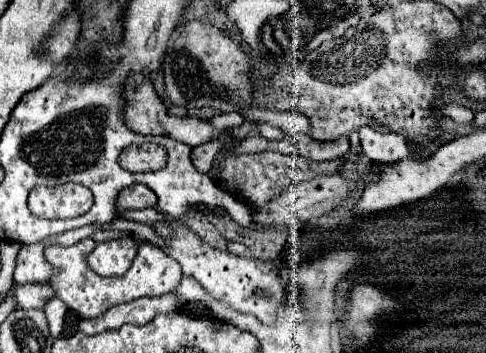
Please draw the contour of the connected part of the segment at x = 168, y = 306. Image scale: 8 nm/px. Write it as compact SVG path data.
M168 293L162 297L140 297L136 301L112 307L106 315L100 319L84 319L78 325L80 333L86 335L96 335L106 329L116 329L122 327L124 323L136 323L136 325L146 325L160 313L168 313L178 309L182 299L176 293Z

